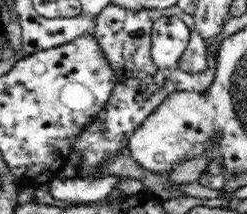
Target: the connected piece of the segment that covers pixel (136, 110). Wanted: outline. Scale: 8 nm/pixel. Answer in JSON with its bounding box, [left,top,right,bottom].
[73,17,218,181]

